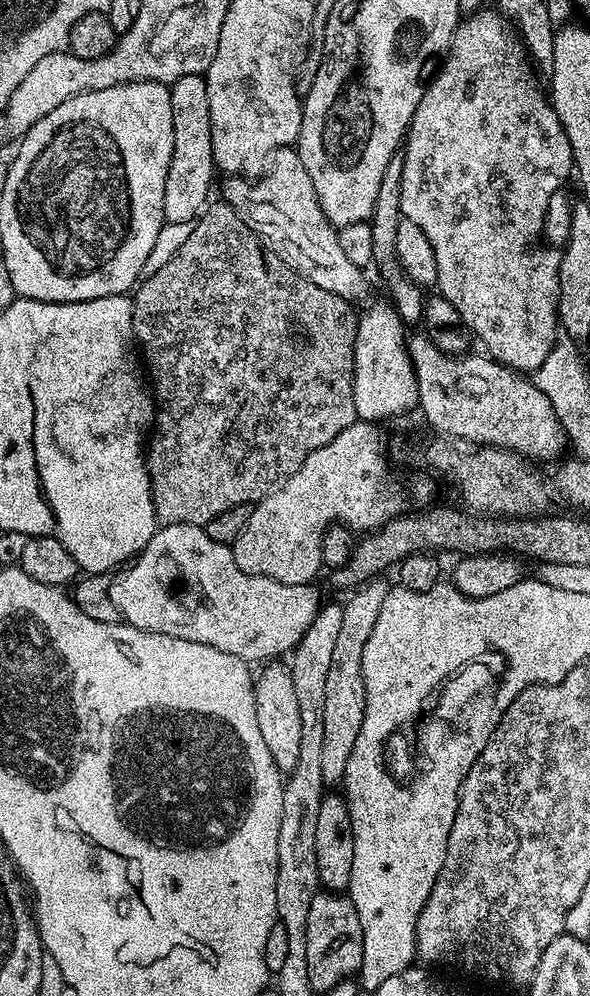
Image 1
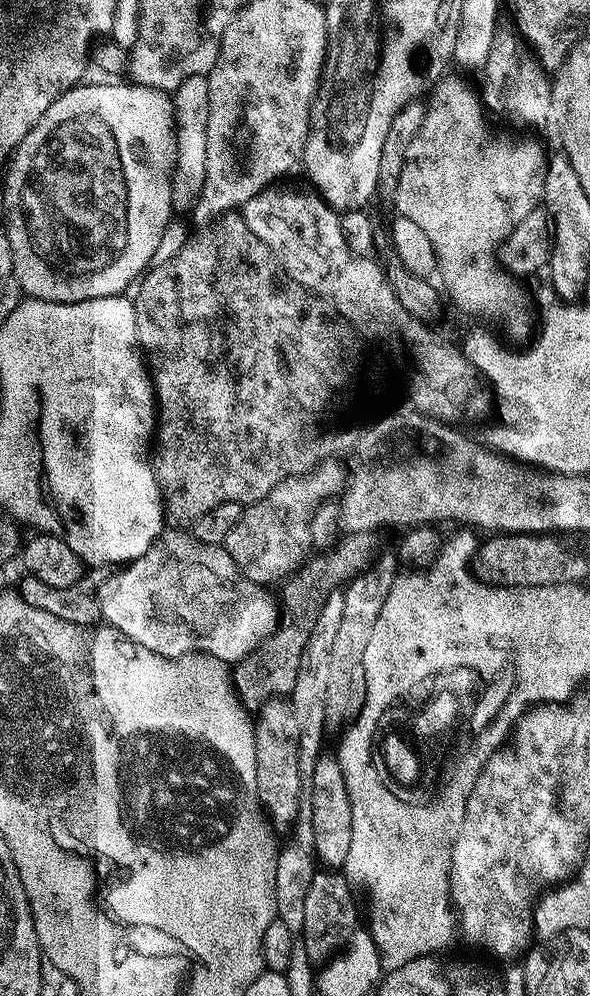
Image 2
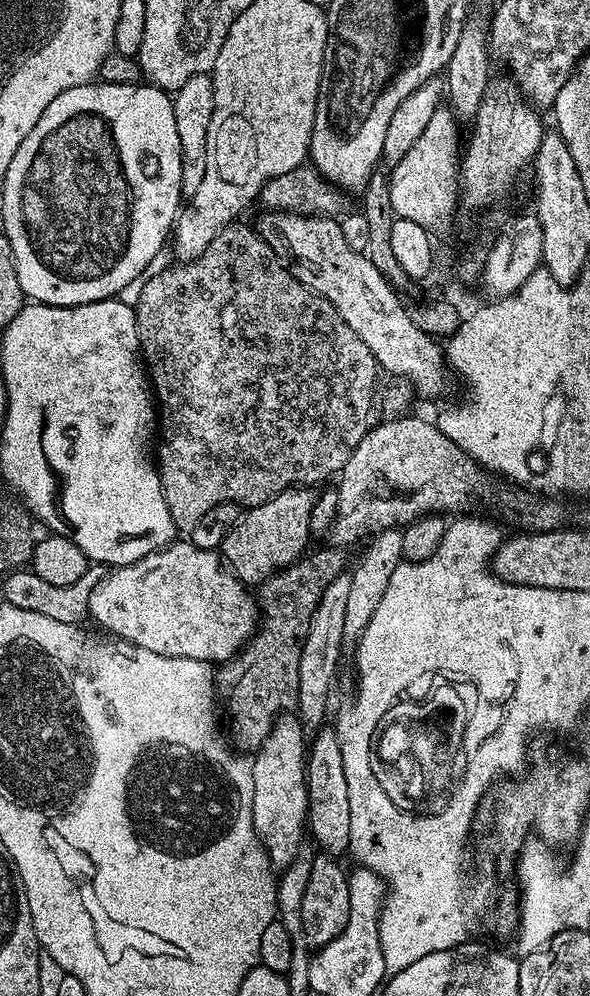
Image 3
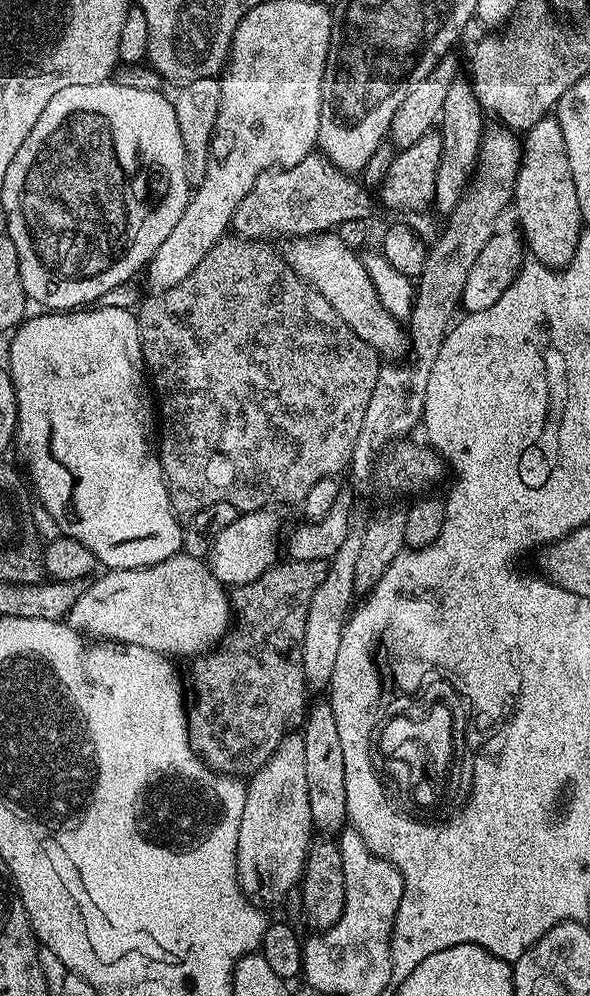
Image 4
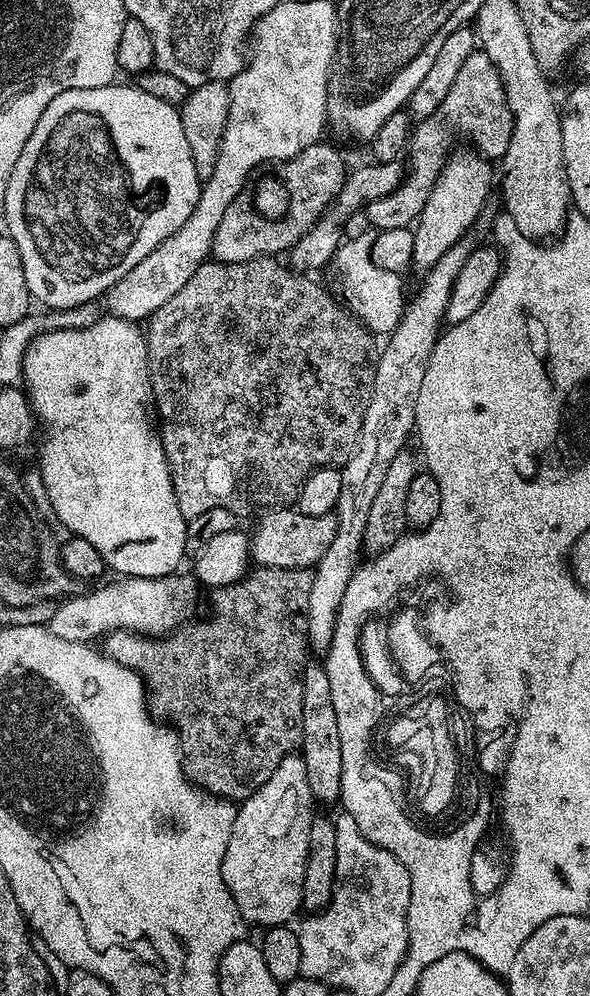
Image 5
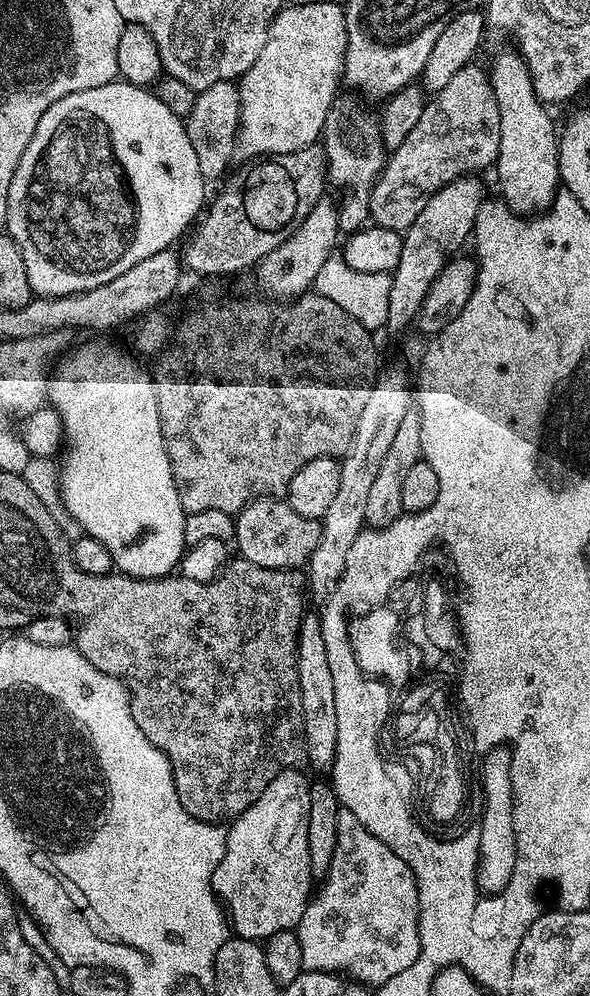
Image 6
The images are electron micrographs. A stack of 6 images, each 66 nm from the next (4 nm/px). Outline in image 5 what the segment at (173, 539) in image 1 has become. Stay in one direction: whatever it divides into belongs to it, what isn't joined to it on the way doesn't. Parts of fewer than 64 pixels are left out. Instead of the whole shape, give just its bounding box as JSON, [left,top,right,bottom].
[46,574,198,644]

